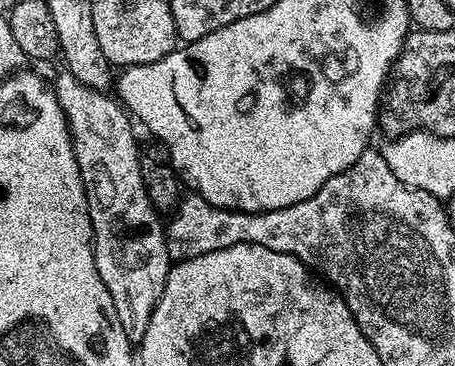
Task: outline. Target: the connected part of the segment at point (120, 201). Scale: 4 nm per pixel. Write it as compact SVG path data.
M66 71L60 73L60 77L53 81L53 88L71 130L73 155L77 159L81 183L85 187L97 271L101 275L101 283L109 287L109 295L113 295L113 307L117 307L117 320L121 322L121 328L132 343L138 343L142 341L145 327L149 327L149 319L165 291L167 276L173 264L167 254L165 225L146 194L139 162L141 145L135 142L135 133L131 130L133 121L126 108L114 96L100 89L85 87L85 83L78 81L73 74Z

